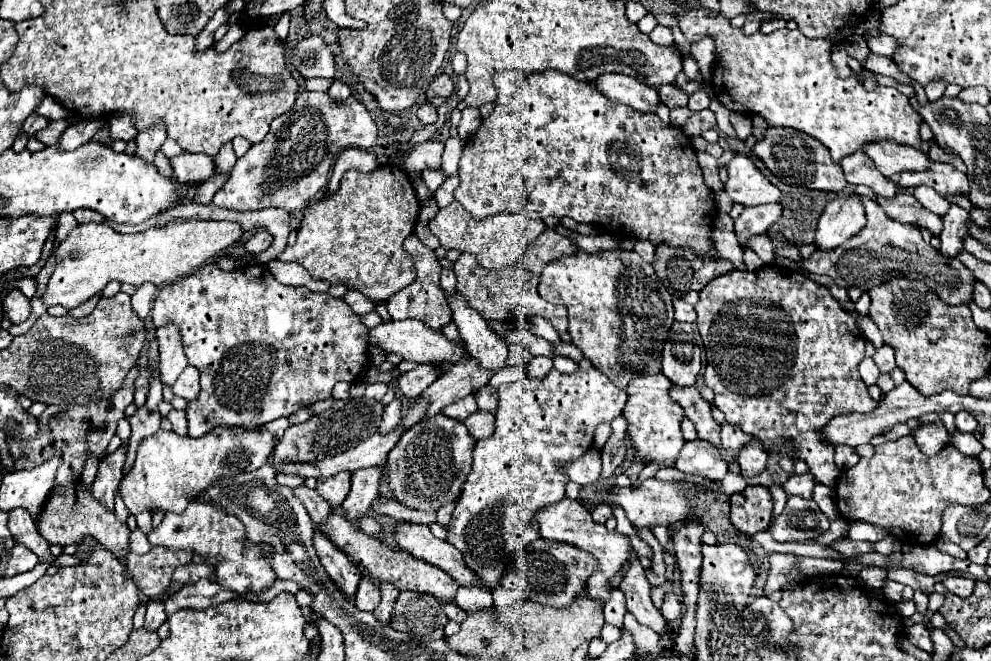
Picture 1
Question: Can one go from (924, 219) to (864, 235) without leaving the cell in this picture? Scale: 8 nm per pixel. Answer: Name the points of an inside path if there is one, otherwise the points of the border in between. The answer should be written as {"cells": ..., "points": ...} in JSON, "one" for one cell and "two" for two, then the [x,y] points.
{"cells":"two","points":[[877,201],[877,204],[889,218],[900,223],[916,224],[921,229]]}

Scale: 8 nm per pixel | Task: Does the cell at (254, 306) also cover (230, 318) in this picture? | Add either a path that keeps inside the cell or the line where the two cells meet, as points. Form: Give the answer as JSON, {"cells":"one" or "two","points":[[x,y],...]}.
{"cells":"one","points":[[239,305]]}

